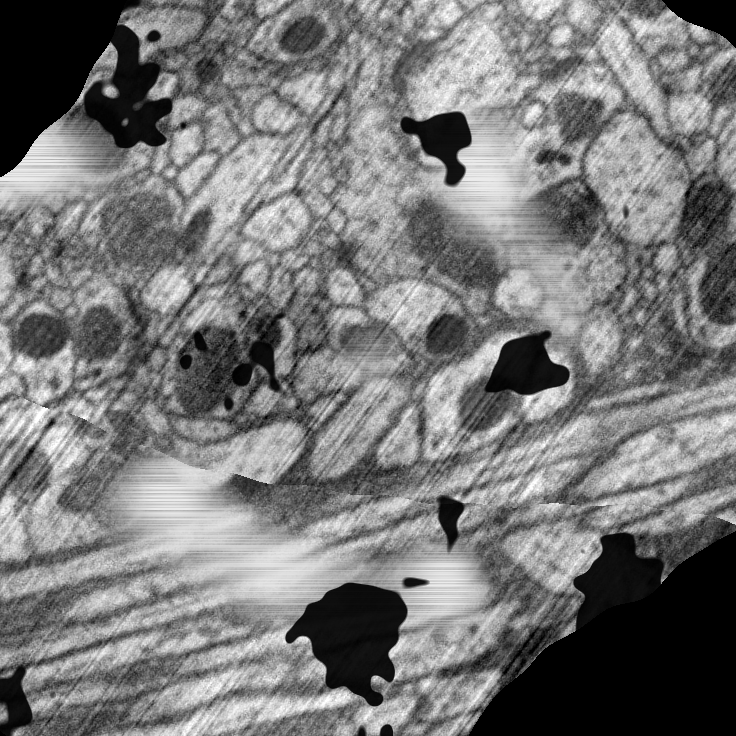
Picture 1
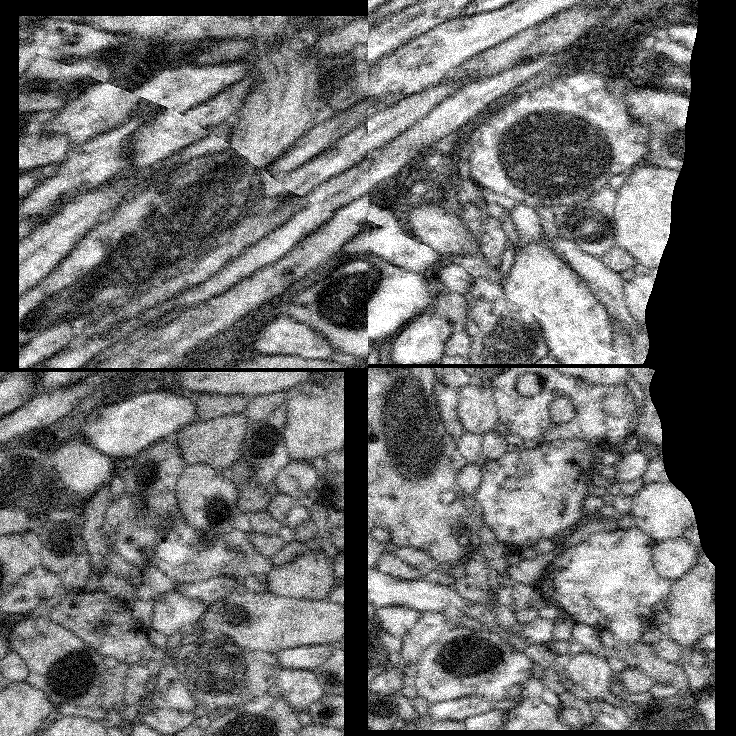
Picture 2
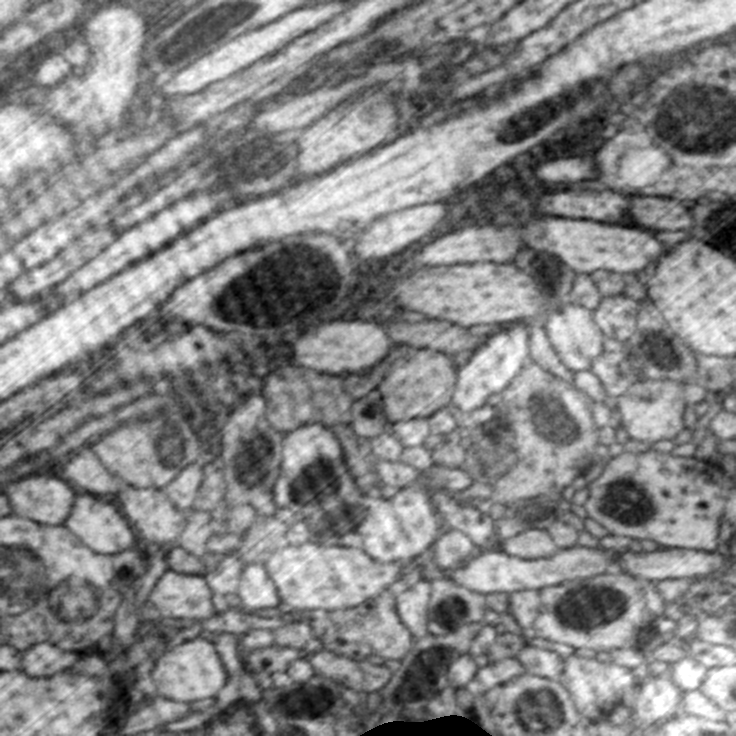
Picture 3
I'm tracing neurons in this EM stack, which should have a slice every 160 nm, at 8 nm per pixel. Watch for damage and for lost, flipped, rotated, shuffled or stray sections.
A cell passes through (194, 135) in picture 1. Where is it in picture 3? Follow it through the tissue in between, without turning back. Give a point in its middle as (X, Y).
(412, 606)

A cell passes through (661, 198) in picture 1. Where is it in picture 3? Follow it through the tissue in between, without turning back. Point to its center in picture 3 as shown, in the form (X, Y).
(709, 301)

